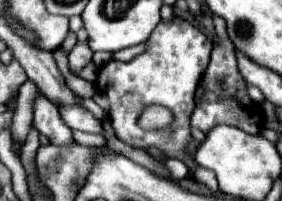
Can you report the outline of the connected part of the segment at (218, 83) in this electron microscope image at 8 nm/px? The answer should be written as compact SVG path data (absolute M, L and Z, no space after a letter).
M214 16L214 28L216 28L216 34L218 34L218 44L214 46L212 60L210 60L206 72L200 78L204 94L192 110L190 124L194 128L200 128L202 132L212 130L212 126L216 126L216 124L230 124L230 126L236 126L236 128L256 136L264 128L262 108L256 102L252 102L252 98L248 96L246 82L244 82L244 78L240 76L240 72L236 68L236 56L234 56L232 42L228 40L228 34L226 34L226 22L218 16Z

